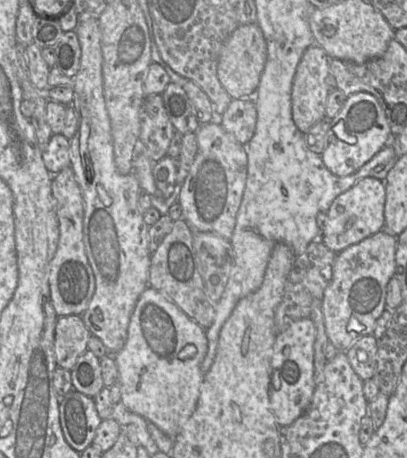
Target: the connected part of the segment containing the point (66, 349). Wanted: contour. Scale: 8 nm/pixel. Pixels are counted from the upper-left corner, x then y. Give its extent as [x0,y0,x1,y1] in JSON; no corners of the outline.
[54,315,91,370]

